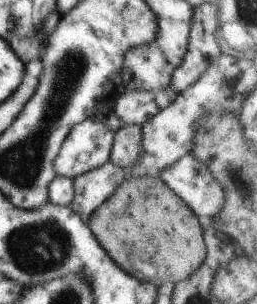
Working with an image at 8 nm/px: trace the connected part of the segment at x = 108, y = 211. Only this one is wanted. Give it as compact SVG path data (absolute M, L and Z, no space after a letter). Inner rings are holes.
M160 176L126 177L115 195L93 211L87 224L119 267L143 281L149 279L153 285L187 279L207 255L201 237L203 231L195 213L163 183ZM145 265L151 265L153 269L145 269Z

